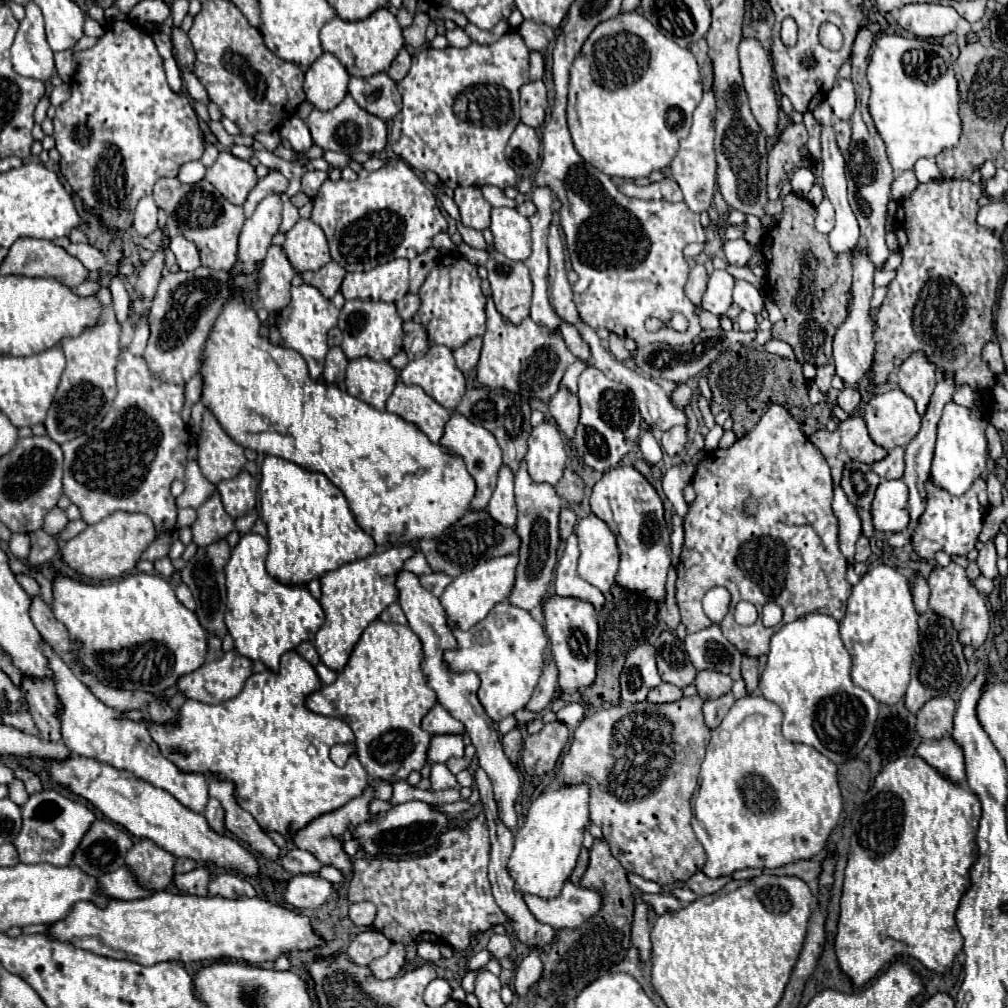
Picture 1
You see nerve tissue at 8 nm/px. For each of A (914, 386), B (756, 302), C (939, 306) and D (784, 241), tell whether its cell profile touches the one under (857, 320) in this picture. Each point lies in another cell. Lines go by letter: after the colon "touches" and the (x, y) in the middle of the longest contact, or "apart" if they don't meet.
A: apart
B: apart
C: touches (874, 343)
D: touches (847, 306)

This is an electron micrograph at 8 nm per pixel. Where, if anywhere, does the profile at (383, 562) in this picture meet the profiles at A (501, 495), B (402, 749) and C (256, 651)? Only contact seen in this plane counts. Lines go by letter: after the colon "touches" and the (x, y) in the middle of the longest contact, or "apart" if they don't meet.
A: apart
B: touches (356, 643)
C: touches (323, 621)

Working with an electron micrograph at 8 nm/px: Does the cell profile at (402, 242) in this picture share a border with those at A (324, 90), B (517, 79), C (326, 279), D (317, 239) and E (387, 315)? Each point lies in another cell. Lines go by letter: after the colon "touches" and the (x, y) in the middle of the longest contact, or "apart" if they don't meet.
A: apart
B: touches (407, 164)
C: touches (339, 265)
D: touches (324, 235)
E: apart

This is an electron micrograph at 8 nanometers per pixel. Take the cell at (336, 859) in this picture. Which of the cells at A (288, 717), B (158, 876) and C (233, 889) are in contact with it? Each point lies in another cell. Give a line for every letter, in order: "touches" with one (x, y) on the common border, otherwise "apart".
A: touches (318, 816)
B: apart
C: apart

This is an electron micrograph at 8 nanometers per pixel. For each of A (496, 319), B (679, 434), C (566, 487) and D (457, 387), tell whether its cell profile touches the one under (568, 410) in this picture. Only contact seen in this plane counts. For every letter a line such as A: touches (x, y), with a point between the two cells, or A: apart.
A: touches (554, 392)
B: apart
C: apart
D: apart

